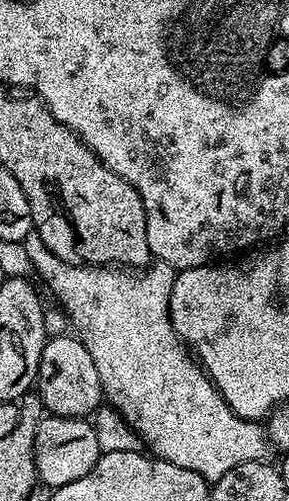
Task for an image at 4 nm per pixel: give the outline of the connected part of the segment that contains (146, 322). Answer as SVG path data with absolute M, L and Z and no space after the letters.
M37 233L28 234L22 243L25 252L29 252L34 273L39 273L38 281L43 281L48 292L59 301L71 321L70 329L89 351L89 357L97 367L97 376L101 376L104 399L130 424L132 430L138 432L140 443L154 457L177 464L177 468L189 468L189 472L197 472L209 484L221 480L221 476L237 468L237 464L268 457L266 429L258 421L237 416L237 412L225 404L221 392L217 392L211 378L173 328L169 300L177 273L174 266L158 260L138 272L114 266L74 266L49 252L49 248L45 248L45 240L41 240Z

